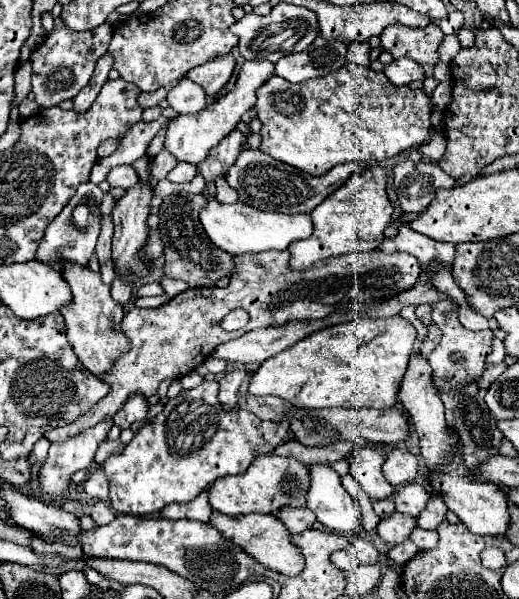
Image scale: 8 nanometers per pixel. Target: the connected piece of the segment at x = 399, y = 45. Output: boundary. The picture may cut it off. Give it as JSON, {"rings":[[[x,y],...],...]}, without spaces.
{"rings":[[[391,24],[381,34],[381,46],[393,58],[411,58],[419,64],[435,66],[439,62],[437,48],[443,42],[443,32],[437,24],[427,24],[425,28],[407,28],[403,24]]]}

